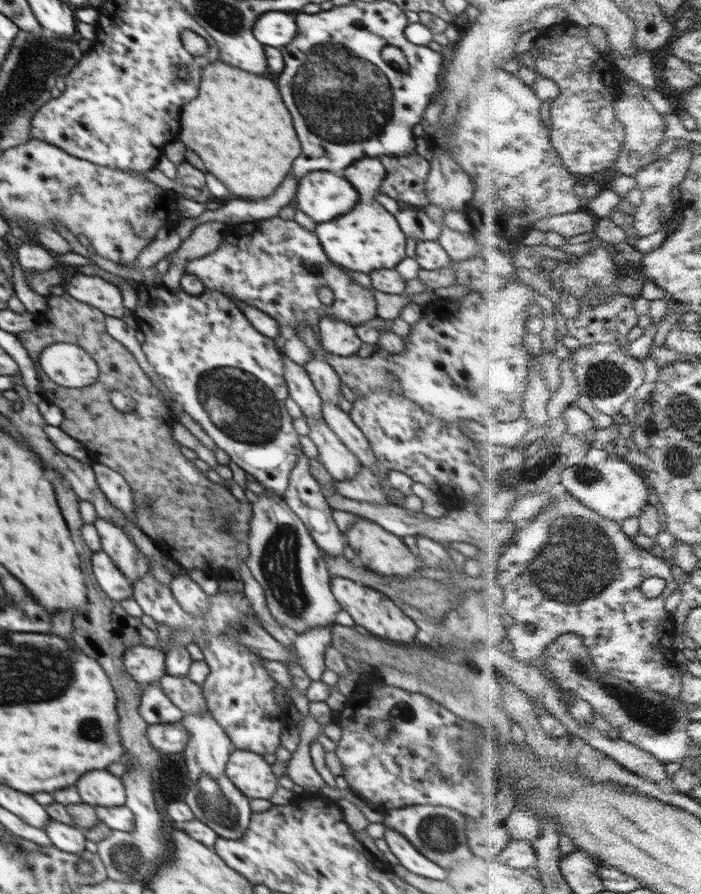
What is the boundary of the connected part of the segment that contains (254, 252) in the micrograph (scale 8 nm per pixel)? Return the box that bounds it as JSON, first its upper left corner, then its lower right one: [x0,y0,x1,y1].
[185,217,377,365]

